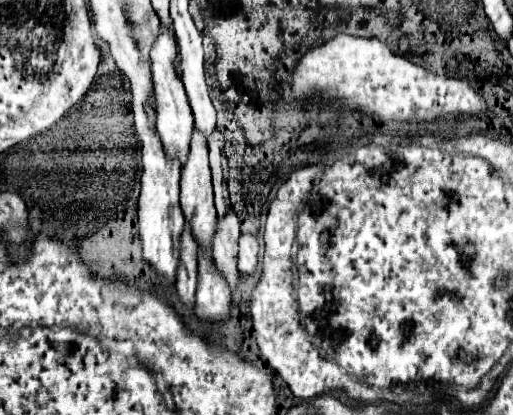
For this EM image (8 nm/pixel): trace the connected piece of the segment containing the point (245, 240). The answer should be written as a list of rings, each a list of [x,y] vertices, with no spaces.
[[[241,234],[239,238],[239,272],[241,274],[253,274],[257,270],[257,252],[259,252],[259,244],[255,236]]]

